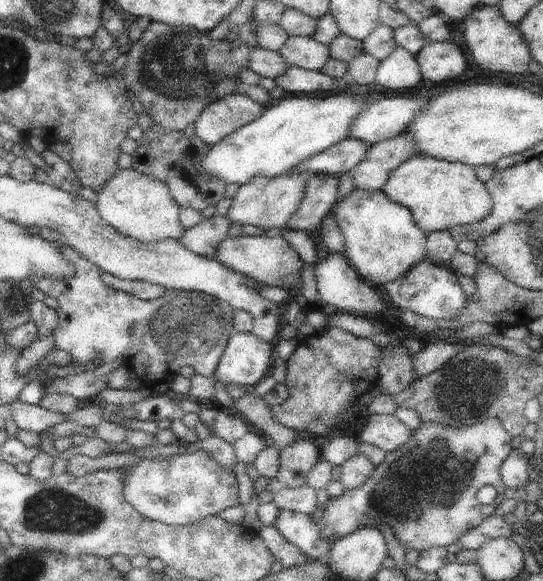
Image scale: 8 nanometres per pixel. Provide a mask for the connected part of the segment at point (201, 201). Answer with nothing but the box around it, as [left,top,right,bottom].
[131,124,226,211]

